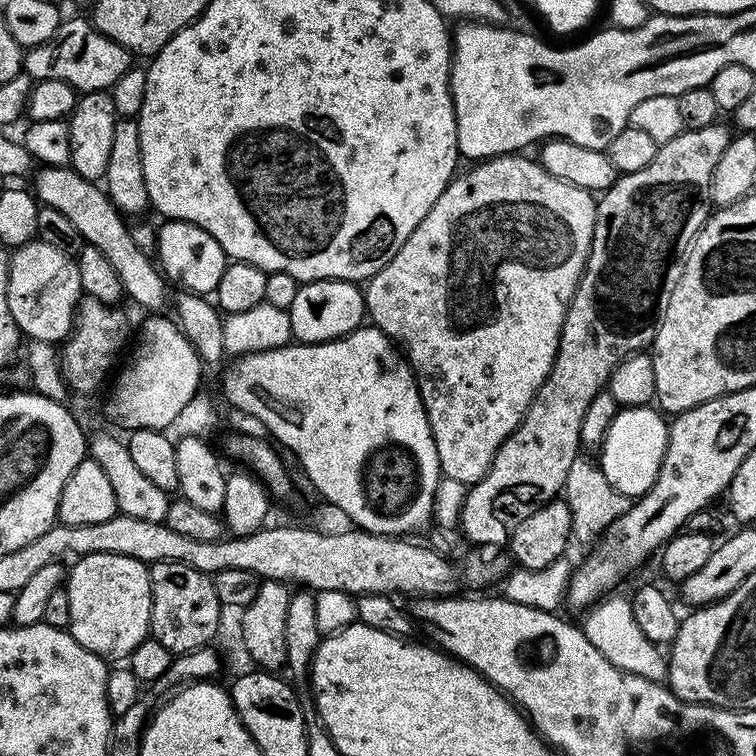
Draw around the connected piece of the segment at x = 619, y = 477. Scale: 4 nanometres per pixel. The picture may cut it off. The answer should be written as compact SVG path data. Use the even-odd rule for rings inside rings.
M652 406L621 407L614 422L610 422L604 445L598 449L598 463L602 474L606 474L606 482L610 482L610 486L614 486L614 490L618 490L623 496L639 498L648 493L650 486L654 486L668 445L669 421L663 418L665 419Z

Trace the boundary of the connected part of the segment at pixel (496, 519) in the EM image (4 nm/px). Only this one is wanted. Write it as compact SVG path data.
M717 122L702 126L702 130L680 132L660 145L650 166L623 173L599 197L590 254L564 315L550 374L534 394L520 425L504 439L502 446L498 446L486 474L465 494L458 528L464 531L469 545L507 545L521 516L541 508L563 493L566 474L570 474L574 458L582 452L580 431L586 406L594 402L598 393L605 391L612 371L625 358L643 352L651 345L660 320L666 314L666 306L670 306L670 294L674 294L674 286L678 286L678 278L682 278L688 249L708 220L714 166L718 166L718 158L722 158L733 138L733 133L727 132L722 125Z

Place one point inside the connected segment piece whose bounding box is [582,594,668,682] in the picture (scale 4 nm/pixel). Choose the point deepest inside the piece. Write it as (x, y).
(610, 627)

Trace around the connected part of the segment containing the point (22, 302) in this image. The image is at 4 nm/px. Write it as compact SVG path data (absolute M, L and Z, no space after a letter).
M37 238L11 253L8 269L10 314L14 314L21 333L27 339L29 336L32 340L41 340L44 346L56 346L67 340L72 321L76 319L76 306L82 299L76 256Z

